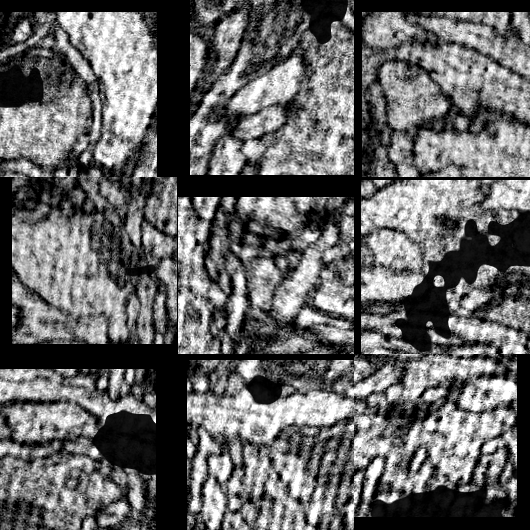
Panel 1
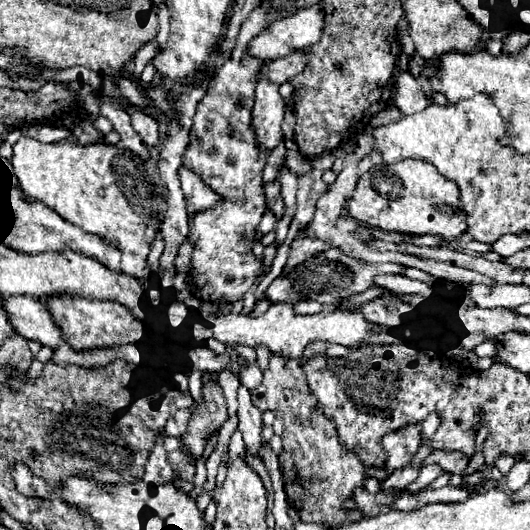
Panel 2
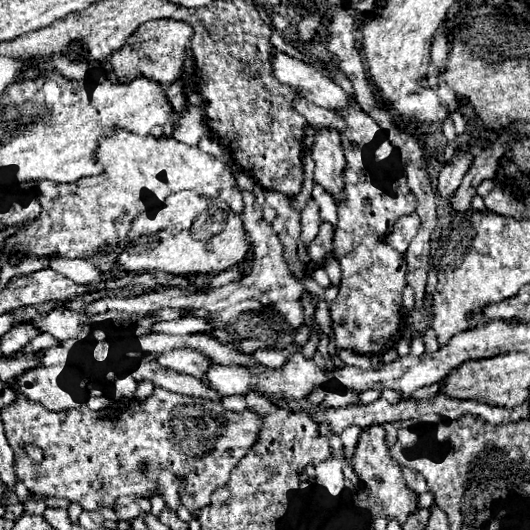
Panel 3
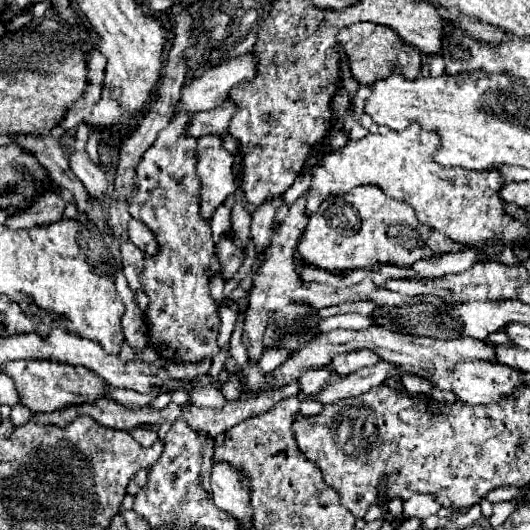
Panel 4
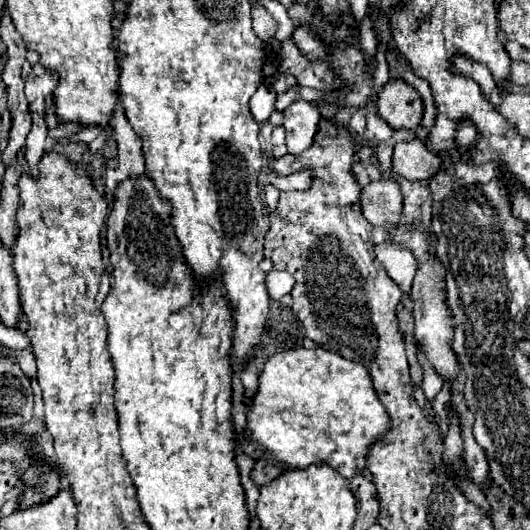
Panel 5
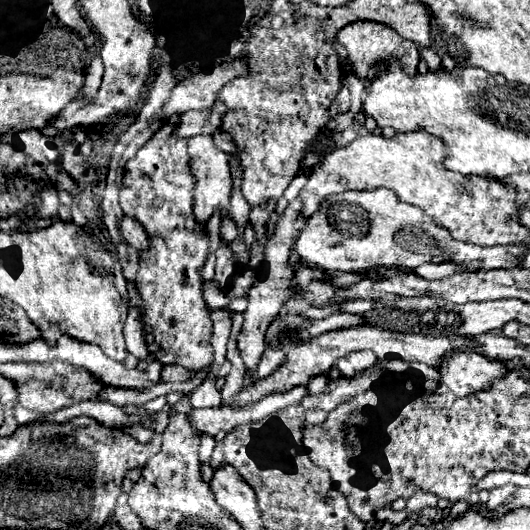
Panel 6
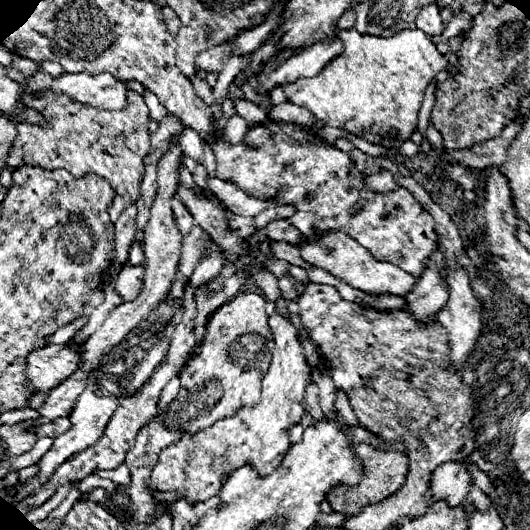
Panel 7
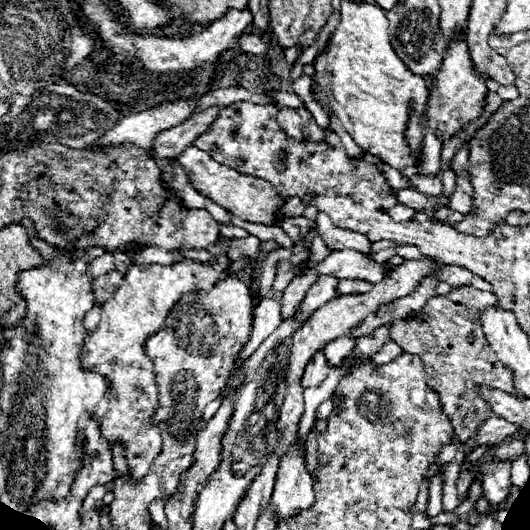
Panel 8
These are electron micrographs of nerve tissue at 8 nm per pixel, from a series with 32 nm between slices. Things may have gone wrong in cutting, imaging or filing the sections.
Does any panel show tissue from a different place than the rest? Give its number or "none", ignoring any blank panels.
5

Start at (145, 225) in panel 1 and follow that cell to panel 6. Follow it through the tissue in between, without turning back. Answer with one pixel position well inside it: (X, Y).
(134, 232)

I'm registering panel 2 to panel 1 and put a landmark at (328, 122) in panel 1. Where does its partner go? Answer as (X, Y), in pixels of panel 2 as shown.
(351, 65)

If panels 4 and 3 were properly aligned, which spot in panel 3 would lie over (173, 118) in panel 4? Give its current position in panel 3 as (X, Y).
(365, 116)

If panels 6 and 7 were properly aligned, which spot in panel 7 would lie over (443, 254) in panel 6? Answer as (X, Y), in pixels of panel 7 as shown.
(176, 413)

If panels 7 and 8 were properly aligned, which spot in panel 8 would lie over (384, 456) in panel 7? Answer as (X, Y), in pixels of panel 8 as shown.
(22, 246)

